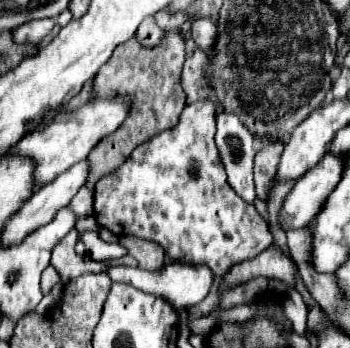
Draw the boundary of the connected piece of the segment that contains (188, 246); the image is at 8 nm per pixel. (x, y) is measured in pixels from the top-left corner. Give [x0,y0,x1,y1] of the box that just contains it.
[94,102,272,276]

